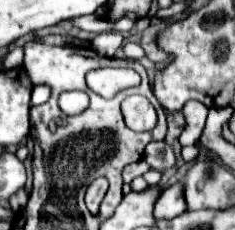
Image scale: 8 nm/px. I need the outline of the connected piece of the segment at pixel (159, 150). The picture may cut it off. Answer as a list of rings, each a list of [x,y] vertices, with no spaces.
[[[164,140],[162,142],[150,142],[144,150],[144,160],[148,162],[148,166],[152,170],[166,172],[168,168],[172,168],[176,164],[176,154],[174,154],[172,146],[166,144]]]

